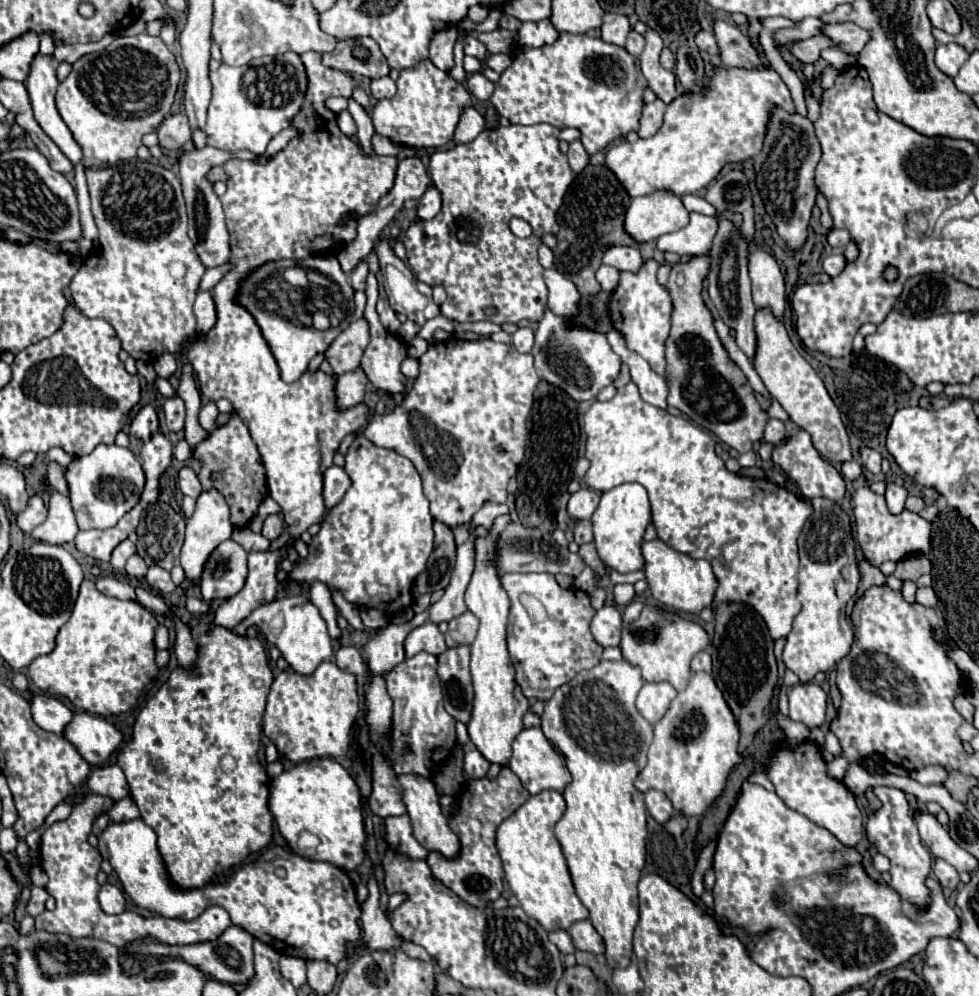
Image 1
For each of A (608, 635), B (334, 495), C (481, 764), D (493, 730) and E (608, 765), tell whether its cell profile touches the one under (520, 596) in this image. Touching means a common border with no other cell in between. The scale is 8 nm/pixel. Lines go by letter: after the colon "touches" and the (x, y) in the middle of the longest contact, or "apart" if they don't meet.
A: touches (592, 633)
B: apart
C: apart
D: touches (506, 643)
E: touches (572, 678)

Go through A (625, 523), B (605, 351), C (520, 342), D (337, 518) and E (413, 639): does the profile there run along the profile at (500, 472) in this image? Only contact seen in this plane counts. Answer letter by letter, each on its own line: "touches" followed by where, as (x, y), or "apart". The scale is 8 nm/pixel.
A: apart
B: touches (534, 366)
C: touches (518, 350)
D: touches (410, 462)
E: apart

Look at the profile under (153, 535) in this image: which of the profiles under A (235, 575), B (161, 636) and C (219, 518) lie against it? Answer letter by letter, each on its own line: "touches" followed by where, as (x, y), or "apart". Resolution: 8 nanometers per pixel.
A: apart
B: apart
C: touches (183, 542)

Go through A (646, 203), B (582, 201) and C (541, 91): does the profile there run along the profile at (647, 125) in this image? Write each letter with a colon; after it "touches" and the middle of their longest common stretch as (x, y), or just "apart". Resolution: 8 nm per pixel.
A: apart
B: apart
C: touches (640, 117)

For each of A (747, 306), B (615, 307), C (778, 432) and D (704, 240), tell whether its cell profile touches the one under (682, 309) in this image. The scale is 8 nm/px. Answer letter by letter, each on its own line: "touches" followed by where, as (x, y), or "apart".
A: touches (710, 267)
B: touches (670, 329)
C: touches (764, 429)
D: touches (695, 254)

